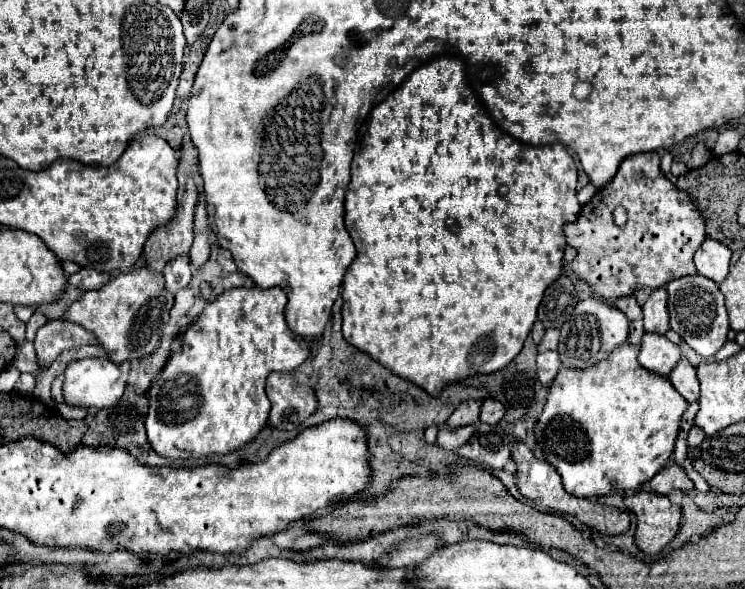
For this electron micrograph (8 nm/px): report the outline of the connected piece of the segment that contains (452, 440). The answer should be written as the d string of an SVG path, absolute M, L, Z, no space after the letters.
M467 425L467 427L459 427L459 429L451 429L451 427L441 427L439 429L439 435L437 435L437 447L441 449L447 449L447 451L455 451L459 449L461 445L465 445L469 441L473 433L473 425Z

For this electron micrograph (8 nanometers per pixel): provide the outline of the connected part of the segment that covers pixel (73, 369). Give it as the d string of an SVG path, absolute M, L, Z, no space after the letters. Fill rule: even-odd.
M97 357L71 361L65 367L65 381L63 381L65 403L71 407L87 407L87 409L113 407L125 391L127 375L129 375L129 363L127 361L121 365L115 365L109 359L97 359Z

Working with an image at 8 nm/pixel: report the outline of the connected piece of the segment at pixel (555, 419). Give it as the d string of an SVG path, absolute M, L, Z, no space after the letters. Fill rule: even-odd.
M623 343L599 365L587 369L561 369L549 387L545 409L537 421L535 437L545 459L557 469L567 493L575 497L601 497L617 491L637 491L669 463L681 429L687 401L679 397L667 377L649 373L637 361L639 347Z

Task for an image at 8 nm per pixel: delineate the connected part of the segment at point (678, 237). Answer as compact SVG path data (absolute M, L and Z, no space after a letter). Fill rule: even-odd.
M635 153L635 155L625 157L613 181L595 195L593 203L587 203L581 209L579 217L573 223L565 223L563 231L565 231L567 243L577 249L577 257L571 263L573 273L577 273L593 289L593 293L607 303L619 297L635 295L635 291L643 287L659 289L659 287L665 287L673 279L695 275L697 269L693 265L693 255L707 237L705 221L695 201L691 201L687 193L677 189L661 173L657 153ZM619 205L625 207L627 211L627 223L621 227L615 225L613 221L613 211Z

